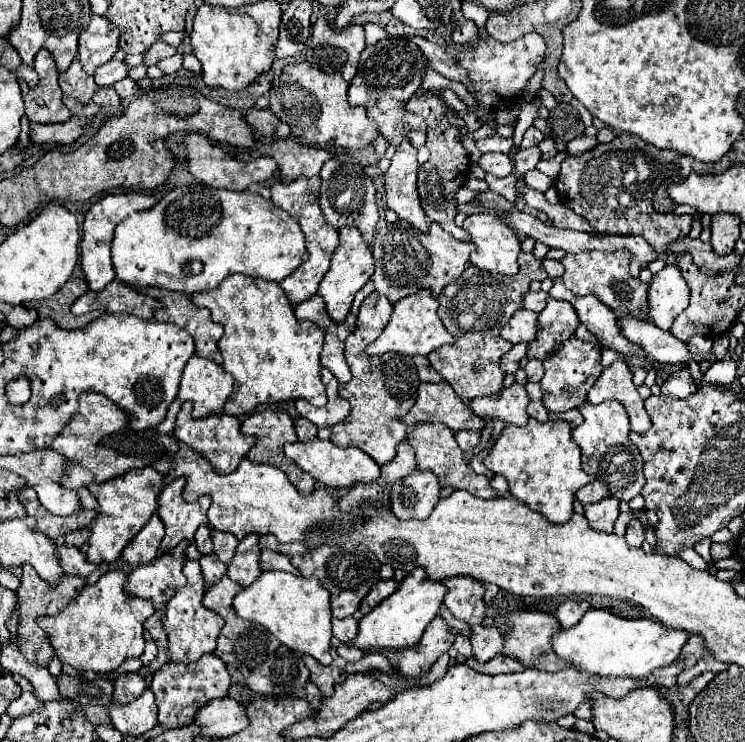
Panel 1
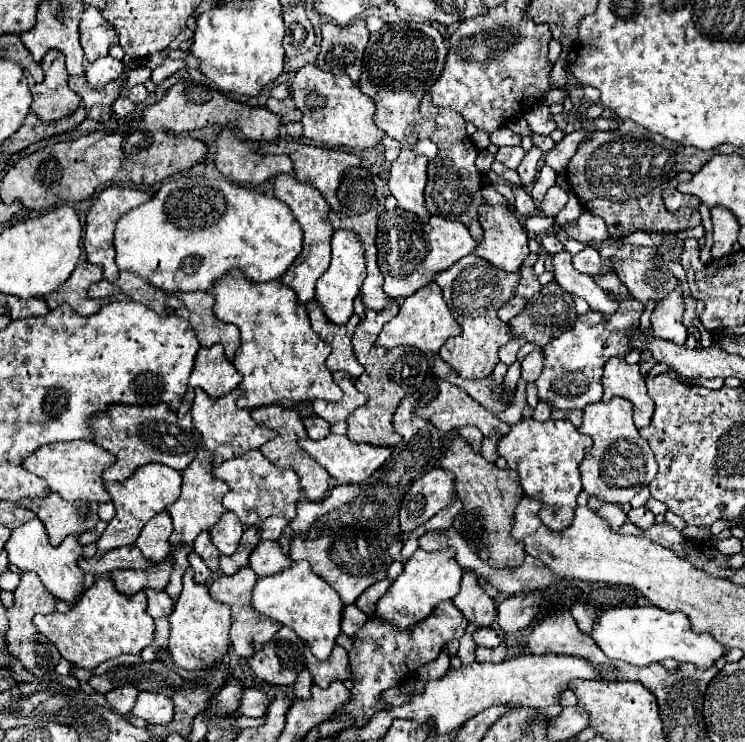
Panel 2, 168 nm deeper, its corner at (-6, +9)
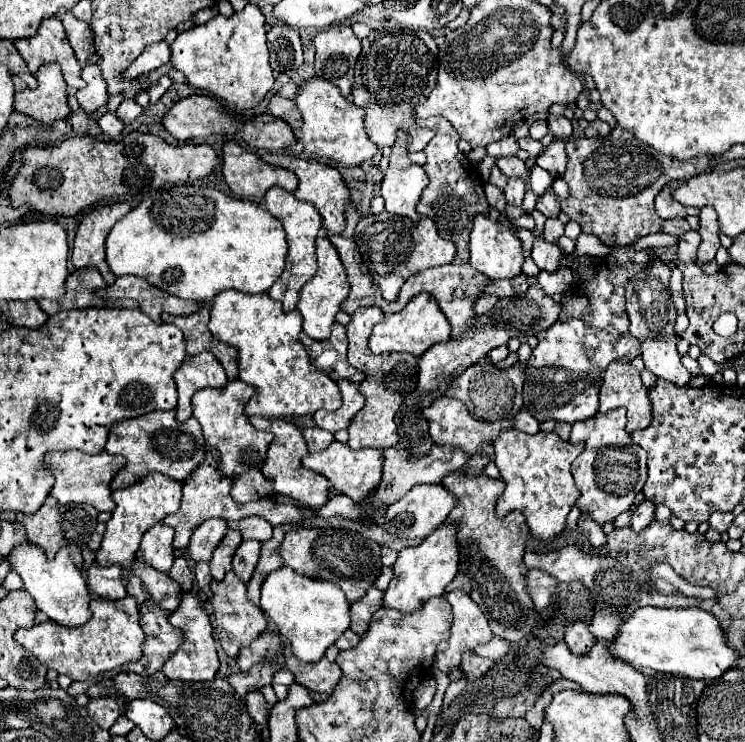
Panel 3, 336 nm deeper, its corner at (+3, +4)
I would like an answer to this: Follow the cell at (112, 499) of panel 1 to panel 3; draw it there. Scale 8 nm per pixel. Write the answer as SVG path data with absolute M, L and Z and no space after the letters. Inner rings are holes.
M147 473L137 483L129 485L125 489L113 491L113 501L115 501L115 509L111 513L111 519L107 521L107 529L105 529L101 547L95 555L95 563L101 567L103 565L121 565L125 587L129 591L129 595L133 595L139 601L137 605L143 605L149 599L149 593L147 593L147 589L143 589L142 581L133 573L133 559L139 549L141 535L147 529L151 529L151 525L155 525L157 521L163 521L169 513L175 513L179 509L181 483L177 483L175 479L169 479L163 473Z

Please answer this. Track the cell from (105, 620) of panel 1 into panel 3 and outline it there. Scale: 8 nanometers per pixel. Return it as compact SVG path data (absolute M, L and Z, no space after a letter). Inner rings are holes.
M95 597L91 599L89 609L93 617L81 627L63 627L55 621L45 621L29 629L19 629L15 633L15 641L29 649L45 667L55 669L73 681L85 681L101 671L137 661L143 651L143 629L139 625L141 617L135 599L125 597L119 601L107 601Z

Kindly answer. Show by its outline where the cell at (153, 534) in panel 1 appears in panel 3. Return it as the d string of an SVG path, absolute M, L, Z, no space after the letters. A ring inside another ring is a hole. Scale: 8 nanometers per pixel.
M159 521L143 535L143 539L139 543L137 557L143 559L153 569L167 573L175 561L171 541L173 541L173 529Z

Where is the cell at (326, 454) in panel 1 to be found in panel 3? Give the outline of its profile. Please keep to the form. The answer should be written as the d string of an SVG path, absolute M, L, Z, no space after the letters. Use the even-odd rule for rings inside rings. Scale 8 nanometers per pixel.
M333 441L327 449L317 451L317 453L309 453L303 459L303 465L315 473L321 473L327 477L327 481L331 483L331 487L347 497L351 497L353 501L361 501L371 489L375 489L381 483L381 469L383 469L383 453L367 447L367 449L351 449L345 443Z

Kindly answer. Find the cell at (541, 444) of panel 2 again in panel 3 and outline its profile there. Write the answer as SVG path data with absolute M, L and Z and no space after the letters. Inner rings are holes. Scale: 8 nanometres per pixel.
M509 429L501 431L501 435L493 441L493 449L493 461L501 473L501 479L507 483L503 495L497 501L497 515L503 517L507 511L517 509L525 515L533 537L543 541L559 535L565 529L567 515L579 497L579 489L575 487L571 475L571 463L583 451L583 443L571 445L569 441L563 441L555 431L539 431L529 435L517 429Z

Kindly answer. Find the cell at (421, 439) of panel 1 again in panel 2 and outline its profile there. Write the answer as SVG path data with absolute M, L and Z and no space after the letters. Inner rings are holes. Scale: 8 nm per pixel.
M460 436L452 440L446 448L440 466L456 474L456 490L462 500L462 510L454 518L454 528L458 534L470 544L470 548L492 568L516 568L526 556L524 544L510 536L512 522L514 522L514 508L524 496L522 488L518 486L516 470L500 470L496 464L486 462L478 452L472 452Z

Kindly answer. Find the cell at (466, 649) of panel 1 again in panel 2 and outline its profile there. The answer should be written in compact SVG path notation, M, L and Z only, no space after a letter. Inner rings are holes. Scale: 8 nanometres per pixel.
M480 628L480 630L476 630L472 636L474 636L474 642L476 642L478 646L494 648L494 646L498 646L498 644L502 642L502 638L498 636L498 632L496 632L494 628Z

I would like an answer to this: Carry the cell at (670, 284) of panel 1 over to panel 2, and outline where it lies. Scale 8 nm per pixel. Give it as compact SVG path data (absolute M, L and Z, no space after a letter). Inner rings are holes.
M678 286L660 308L652 312L652 336L660 340L674 342L676 346L682 346L686 342L686 328L682 324L682 314L684 314L684 302L682 302L682 290Z

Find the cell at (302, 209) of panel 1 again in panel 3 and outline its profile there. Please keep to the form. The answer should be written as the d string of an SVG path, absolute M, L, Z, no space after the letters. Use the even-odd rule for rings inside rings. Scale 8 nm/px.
M271 187L265 193L265 207L271 215L275 215L283 223L283 229L287 233L287 243L289 243L289 255L287 255L285 269L283 269L281 277L273 283L273 287L267 291L267 295L275 301L281 301L285 311L293 311L297 307L303 285L307 281L311 281L311 277L315 277L315 269L317 269L315 239L319 235L319 229L323 227L323 221L319 217L319 211L311 203L295 199L289 191L285 191L281 187Z

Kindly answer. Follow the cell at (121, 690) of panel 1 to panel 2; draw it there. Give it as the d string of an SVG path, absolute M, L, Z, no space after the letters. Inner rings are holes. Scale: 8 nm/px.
M122 686L122 688L116 688L116 690L108 692L106 694L106 702L112 706L114 712L124 716L134 708L136 696L138 696L138 690L134 686Z

